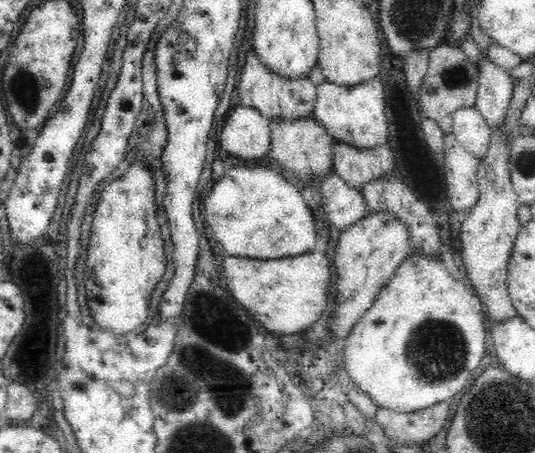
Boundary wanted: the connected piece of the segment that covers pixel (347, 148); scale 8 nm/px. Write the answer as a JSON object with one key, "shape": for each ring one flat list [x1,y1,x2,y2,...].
{"shape":[[334,139,332,165,335,172,352,187,362,188,364,183,394,171,392,150,387,142,372,149,360,149,351,143]]}

